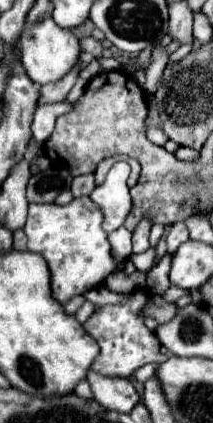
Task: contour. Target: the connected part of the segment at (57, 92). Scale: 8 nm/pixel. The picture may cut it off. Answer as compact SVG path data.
M75 67L75 69L73 69L67 77L63 77L59 83L39 87L39 105L43 105L43 103L59 103L59 101L65 101L67 93L69 93L71 87L75 85L77 75L79 75L79 67Z

